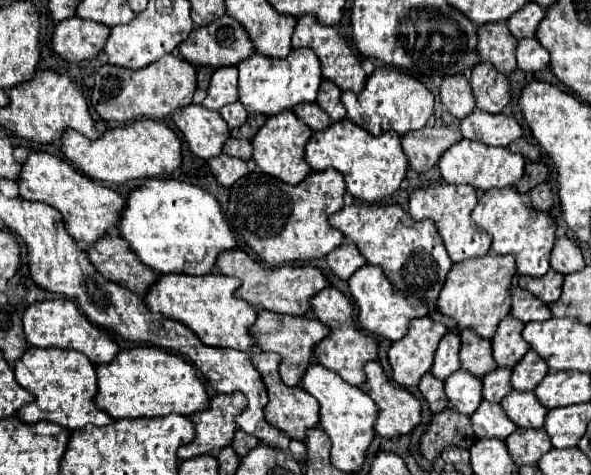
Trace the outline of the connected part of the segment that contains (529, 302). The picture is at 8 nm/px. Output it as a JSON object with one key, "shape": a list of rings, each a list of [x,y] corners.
{"shape":[[[511,286],[511,294],[513,294],[513,308],[511,308],[513,318],[519,318],[523,322],[543,322],[551,318],[549,306],[531,292],[521,290],[519,286]]]}

